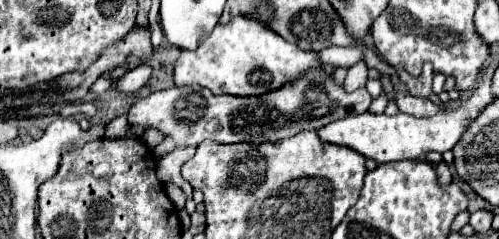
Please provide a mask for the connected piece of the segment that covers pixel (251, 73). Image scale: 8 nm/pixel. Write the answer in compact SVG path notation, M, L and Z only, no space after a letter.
M234 16L228 24L216 24L210 34L204 34L196 50L180 50L174 64L174 84L198 84L208 88L212 94L256 96L280 88L284 82L290 82L300 72L314 66L322 66L328 74L334 72L334 66L316 60L316 52L304 52L292 46L274 30L256 24L246 16Z

